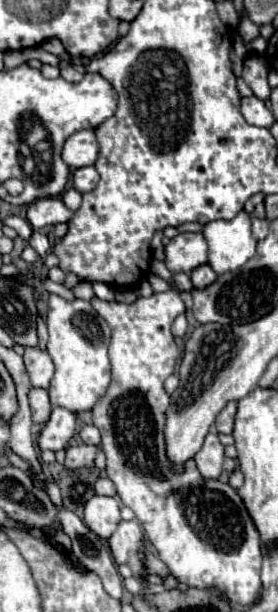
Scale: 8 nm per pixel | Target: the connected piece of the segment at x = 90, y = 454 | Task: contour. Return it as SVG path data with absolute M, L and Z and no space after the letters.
M81 444L81 446L69 446L67 454L65 454L63 466L67 470L77 470L77 468L89 466L89 464L93 464L95 452L97 452L97 446L85 446L85 444Z

